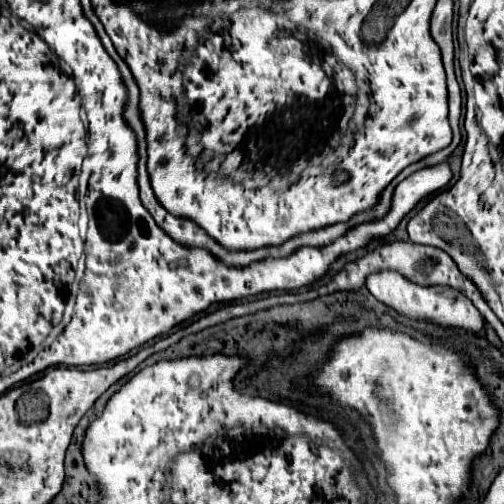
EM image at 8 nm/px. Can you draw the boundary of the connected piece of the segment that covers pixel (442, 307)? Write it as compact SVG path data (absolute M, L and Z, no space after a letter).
M379 271L379 273L371 273L367 277L367 289L385 305L397 309L401 315L409 315L409 317L419 317L419 319L429 319L433 323L441 323L447 327L463 327L469 329L473 333L481 333L483 331L483 317L481 313L475 309L475 305L457 289L451 289L447 285L415 285L411 281L407 281L403 275L395 273L395 271Z

